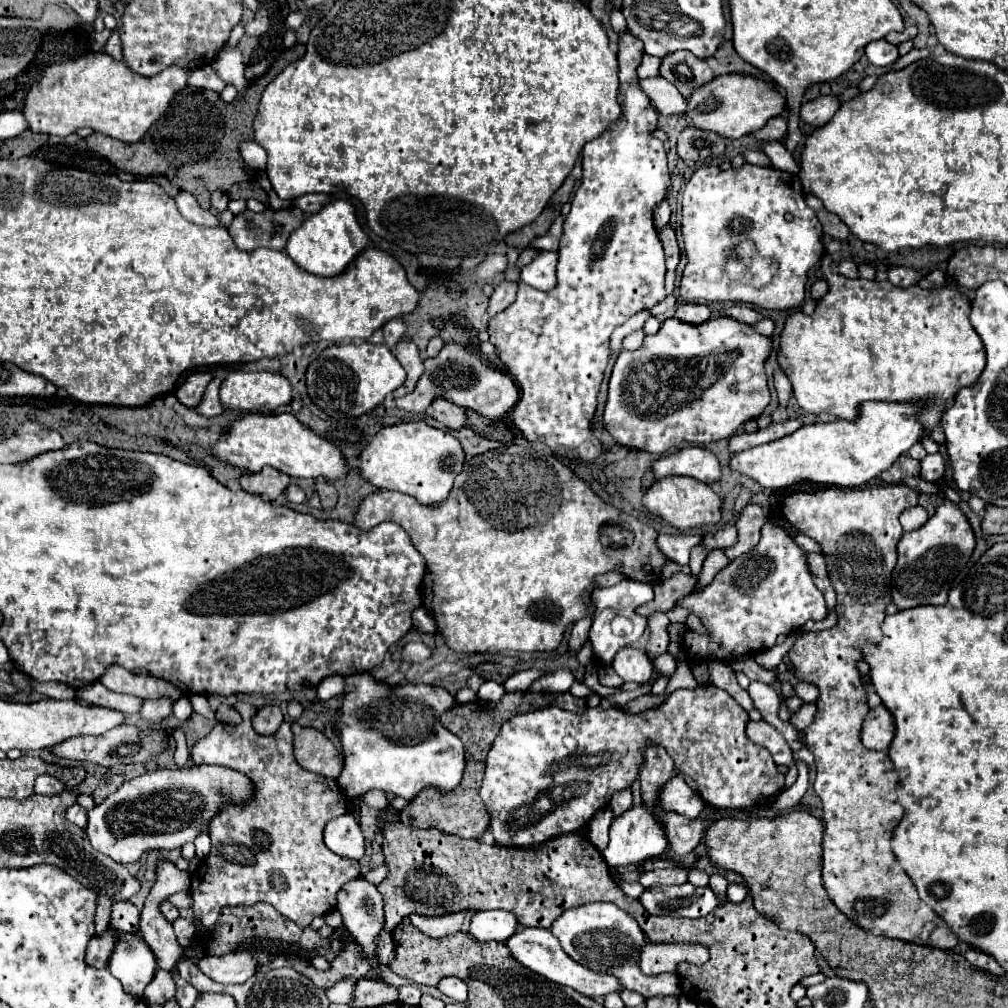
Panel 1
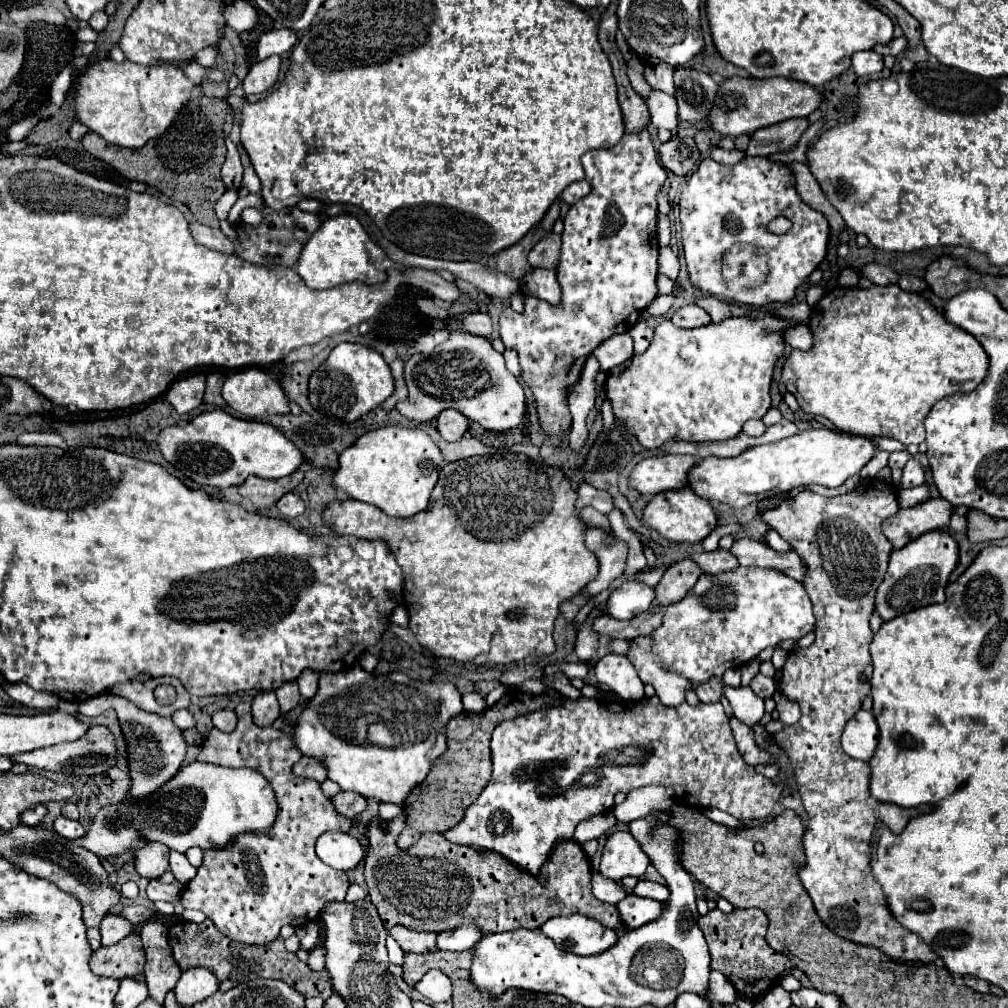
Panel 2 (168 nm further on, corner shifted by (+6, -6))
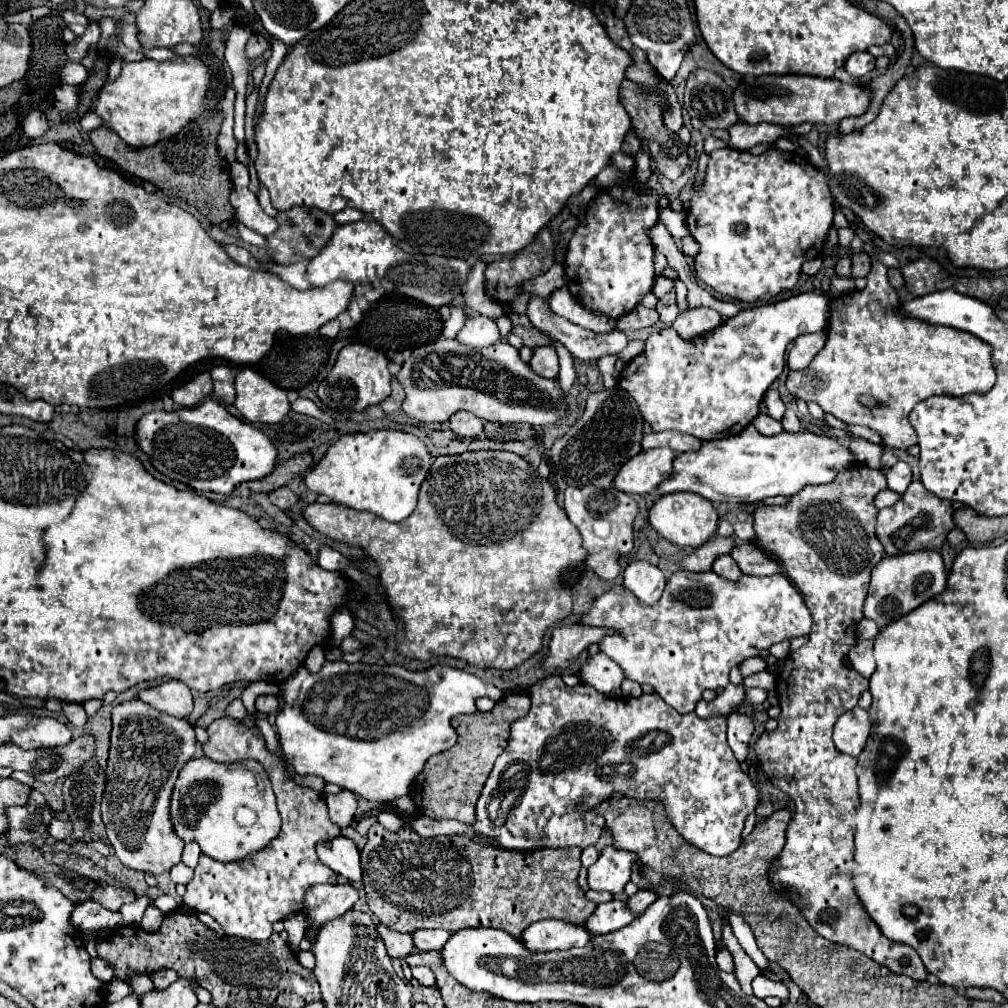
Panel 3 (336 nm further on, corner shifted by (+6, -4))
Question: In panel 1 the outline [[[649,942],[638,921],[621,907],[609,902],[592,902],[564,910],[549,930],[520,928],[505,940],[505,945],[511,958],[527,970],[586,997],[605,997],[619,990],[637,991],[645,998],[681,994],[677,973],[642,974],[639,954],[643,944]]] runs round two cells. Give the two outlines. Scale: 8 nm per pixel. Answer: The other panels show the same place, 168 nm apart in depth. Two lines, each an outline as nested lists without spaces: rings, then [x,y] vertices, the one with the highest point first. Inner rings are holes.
[[[592,902],[566,909],[557,917],[549,930],[558,938],[563,951],[573,961],[589,968],[592,972],[616,977],[621,983],[621,990],[637,991],[645,998],[681,994],[677,973],[642,974],[639,954],[643,944],[649,943],[650,939],[642,932],[638,921],[614,903]]]
[[[520,928],[510,936],[510,939],[505,940],[505,945],[511,953],[511,958],[514,958],[515,962],[521,963],[521,966],[526,967],[527,970],[534,971],[534,974],[538,974],[558,986],[575,989],[586,997],[605,997],[614,991],[621,990],[621,983],[616,977],[601,974],[601,972],[592,972],[589,968],[573,961],[563,951],[558,938],[548,929]]]

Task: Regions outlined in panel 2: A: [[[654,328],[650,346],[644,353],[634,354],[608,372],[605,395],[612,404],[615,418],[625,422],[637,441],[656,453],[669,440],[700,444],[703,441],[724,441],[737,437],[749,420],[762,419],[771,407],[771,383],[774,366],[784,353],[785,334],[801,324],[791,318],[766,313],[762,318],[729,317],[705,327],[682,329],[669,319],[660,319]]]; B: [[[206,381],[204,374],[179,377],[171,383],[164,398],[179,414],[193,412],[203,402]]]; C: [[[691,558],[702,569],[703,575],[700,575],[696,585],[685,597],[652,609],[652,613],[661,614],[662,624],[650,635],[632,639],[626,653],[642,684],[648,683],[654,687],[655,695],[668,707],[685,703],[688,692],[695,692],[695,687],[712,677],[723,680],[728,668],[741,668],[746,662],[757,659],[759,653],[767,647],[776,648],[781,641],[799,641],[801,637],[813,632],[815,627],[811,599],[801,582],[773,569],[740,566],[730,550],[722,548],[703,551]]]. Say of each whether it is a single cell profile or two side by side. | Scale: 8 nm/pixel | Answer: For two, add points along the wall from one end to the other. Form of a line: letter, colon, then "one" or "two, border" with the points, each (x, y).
A: one
B: one
C: two, border (741, 566), (734, 570), (715, 574), (703, 573)

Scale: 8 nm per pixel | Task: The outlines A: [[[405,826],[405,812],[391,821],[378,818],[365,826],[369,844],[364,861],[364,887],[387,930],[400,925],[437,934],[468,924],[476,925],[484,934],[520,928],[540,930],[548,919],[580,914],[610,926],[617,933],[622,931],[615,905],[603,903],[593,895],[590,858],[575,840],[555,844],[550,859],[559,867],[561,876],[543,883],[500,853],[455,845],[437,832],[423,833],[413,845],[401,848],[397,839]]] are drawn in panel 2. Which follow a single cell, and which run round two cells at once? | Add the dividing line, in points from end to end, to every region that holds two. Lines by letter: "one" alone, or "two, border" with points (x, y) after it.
A: one

